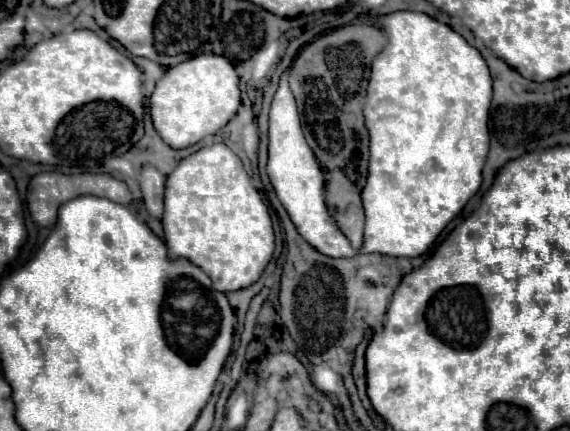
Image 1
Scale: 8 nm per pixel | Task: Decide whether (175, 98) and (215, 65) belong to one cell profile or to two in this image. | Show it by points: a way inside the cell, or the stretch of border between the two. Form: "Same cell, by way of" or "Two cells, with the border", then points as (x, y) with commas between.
Same cell, by way of (198, 87)

